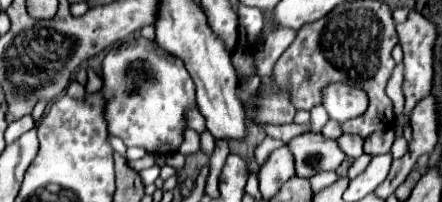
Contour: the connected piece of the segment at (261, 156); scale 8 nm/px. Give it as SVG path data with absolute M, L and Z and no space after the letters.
M266 136L266 138L256 146L256 150L254 150L254 158L256 158L256 162L262 166L262 164L266 162L268 154L270 154L274 148L280 148L282 144L284 144L284 142L280 142L280 140L276 140L276 138Z

